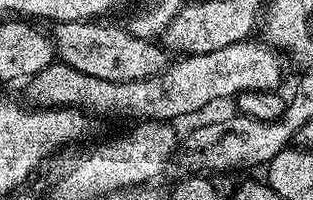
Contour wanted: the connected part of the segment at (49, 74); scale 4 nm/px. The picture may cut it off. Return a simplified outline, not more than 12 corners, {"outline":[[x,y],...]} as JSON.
{"outline":[[245,41],[183,54],[127,83],[53,61],[36,107],[175,121],[281,88],[283,56]]}

